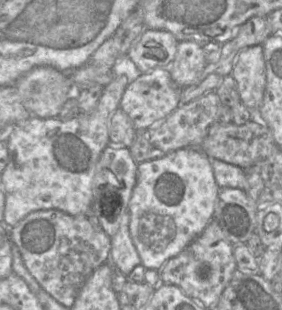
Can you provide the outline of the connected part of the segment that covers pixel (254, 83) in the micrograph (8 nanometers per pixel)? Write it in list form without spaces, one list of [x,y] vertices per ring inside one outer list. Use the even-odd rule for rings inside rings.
[[[255,45],[241,50],[231,75],[237,82],[241,101],[251,111],[258,111],[262,105],[266,87],[263,46]]]

